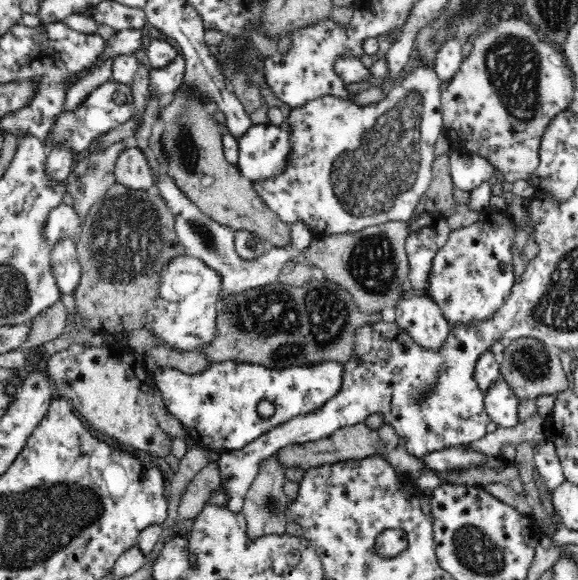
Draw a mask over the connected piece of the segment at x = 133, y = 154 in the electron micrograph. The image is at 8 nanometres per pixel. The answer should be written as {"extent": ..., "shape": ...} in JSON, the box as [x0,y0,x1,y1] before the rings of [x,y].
{"extent":[114,141,154,189],"shape":[[[127,141],[114,165],[116,182],[131,189],[154,189],[154,177],[146,155],[132,141]]]}

